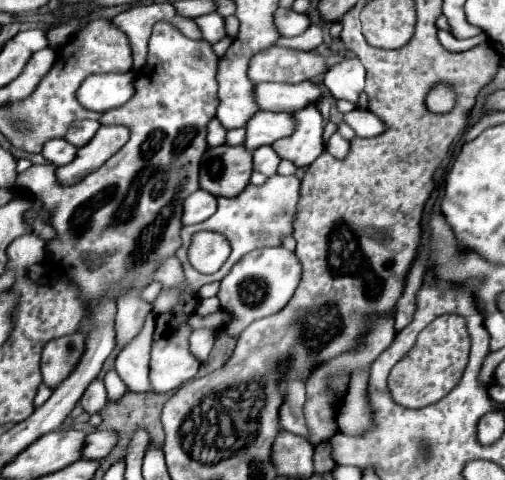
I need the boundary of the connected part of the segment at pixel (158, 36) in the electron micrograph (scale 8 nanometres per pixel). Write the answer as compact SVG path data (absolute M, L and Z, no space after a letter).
M162 22L162 24L156 24L154 26L154 32L150 36L150 44L148 44L148 60L144 64L144 68L138 72L136 76L136 82L134 82L134 96L118 106L118 108L112 108L108 112L104 112L100 116L100 124L104 126L110 126L110 124L124 124L130 128L132 136L130 140L120 148L120 152L116 152L104 166L98 168L98 172L92 172L90 176L86 176L80 184L76 186L60 186L54 182L54 164L44 164L44 166L30 166L26 172L18 174L18 180L16 180L16 186L18 188L24 188L34 194L38 194L38 198L46 204L46 208L50 210L50 224L52 228L58 232L56 240L52 240L46 250L52 254L54 260L60 260L60 264L64 266L66 272L70 272L74 278L74 282L80 284L82 292L84 292L84 298L96 298L100 296L102 292L106 292L108 288L114 288L116 296L120 296L122 288L124 286L136 286L136 288L144 288L148 282L152 282L152 272L158 268L158 264L166 258L166 256L172 256L178 246L180 246L180 228L182 228L182 222L180 222L180 216L182 216L182 202L186 196L190 196L192 192L196 192L200 186L198 186L198 166L200 166L200 158L202 154L206 152L208 144L206 144L206 124L210 118L214 118L216 114L216 106L218 106L218 84L216 84L216 62L218 62L218 56L212 52L212 46L204 40L190 40L186 38L184 34L180 34L174 26L170 26L168 22Z

